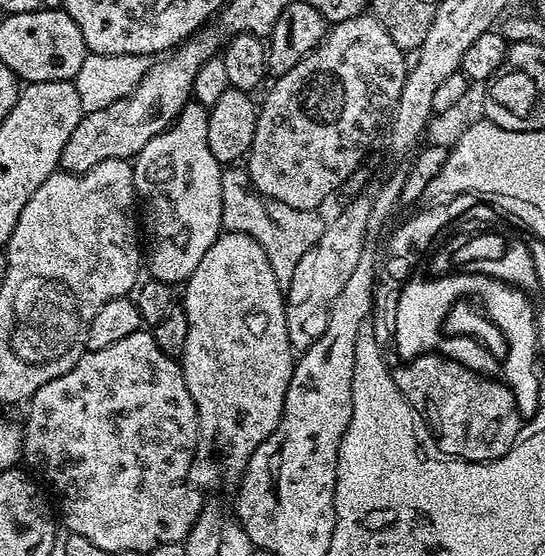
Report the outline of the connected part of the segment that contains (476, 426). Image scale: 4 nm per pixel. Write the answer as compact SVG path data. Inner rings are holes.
M436 354L417 357L404 366L401 372L397 371L395 378L406 402L413 401L419 419L425 425L434 426L441 439L441 447L456 454L456 444L460 444L460 440L504 440L504 444L508 444L508 440L512 440L516 432L516 408L512 408L508 392L504 392L504 388L496 388L496 384L484 384L484 380L476 380L476 376L472 376L471 366L467 363L459 364L456 360L434 355Z

